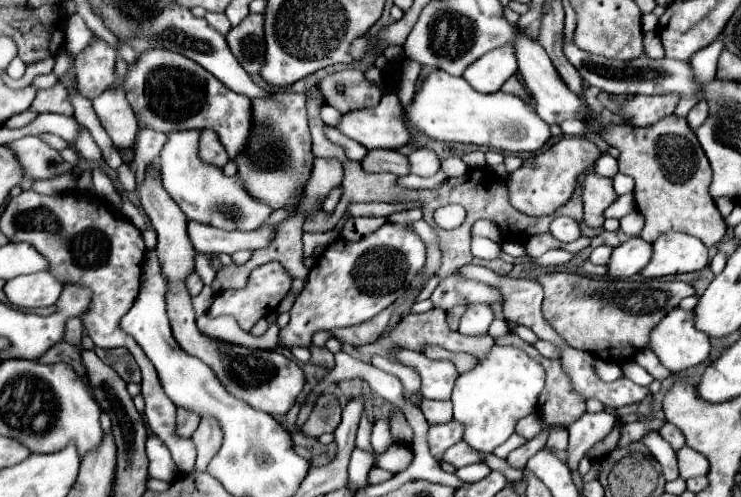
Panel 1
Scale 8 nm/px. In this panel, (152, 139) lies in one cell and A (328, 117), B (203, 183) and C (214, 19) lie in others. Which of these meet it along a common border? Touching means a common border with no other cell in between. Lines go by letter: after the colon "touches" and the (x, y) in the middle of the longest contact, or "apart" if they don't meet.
A: apart
B: touches (163, 147)
C: apart

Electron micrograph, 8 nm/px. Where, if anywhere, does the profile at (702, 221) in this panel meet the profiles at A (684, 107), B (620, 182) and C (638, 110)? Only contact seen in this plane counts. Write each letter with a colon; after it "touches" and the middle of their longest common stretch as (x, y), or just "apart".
A: touches (679, 116)
B: touches (631, 178)
C: touches (650, 124)

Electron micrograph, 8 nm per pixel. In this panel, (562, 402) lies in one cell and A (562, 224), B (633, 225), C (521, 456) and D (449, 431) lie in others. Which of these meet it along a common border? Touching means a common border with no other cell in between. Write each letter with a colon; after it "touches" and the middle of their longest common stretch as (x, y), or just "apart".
A: apart
B: apart
C: touches (556, 424)
D: apart

